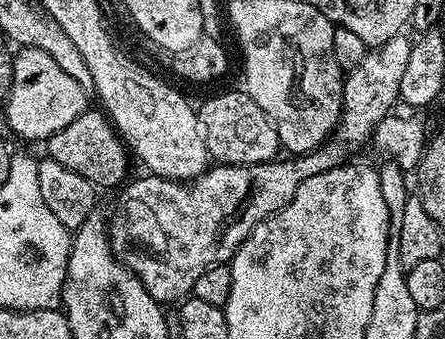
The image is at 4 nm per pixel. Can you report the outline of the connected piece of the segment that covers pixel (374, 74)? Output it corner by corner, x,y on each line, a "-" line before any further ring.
404,32
398,33
390,40
386,40
386,44
371,47
363,56
362,62
347,71
342,96
344,107
340,109
340,119
332,129
328,141
317,150
311,150
309,154
284,156
279,160
253,166
212,164
204,173
193,178
190,184
148,174
137,182
129,181
123,187
125,190
120,198
120,207
117,208
116,215
110,218
108,237
112,239
112,249
116,258
131,270
132,275
144,285
146,292
150,292
154,301
161,304
167,302
176,304
189,297
202,272
231,263
236,250
244,243
246,236
250,236
252,229
262,220
286,208
290,200
294,200
294,192
298,192
302,180
318,176
318,172
326,172
345,165
351,159
348,157
359,146
366,146
369,143
381,120
393,113
395,106
392,105
400,102
402,76
406,63
410,61
410,48
413,43
413,39
407,38
406,35

